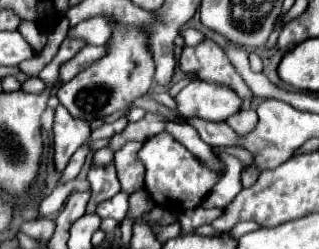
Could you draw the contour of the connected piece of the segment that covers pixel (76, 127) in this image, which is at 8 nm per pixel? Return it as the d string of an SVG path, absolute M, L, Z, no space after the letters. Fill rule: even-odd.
M61 104L55 108L55 166L63 170L77 148L81 148L91 136L91 124L73 118Z

